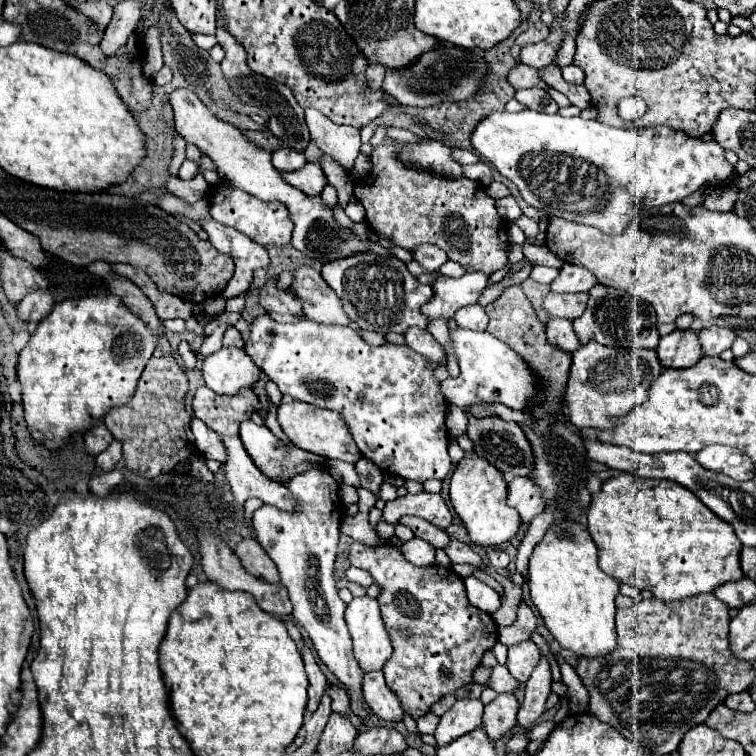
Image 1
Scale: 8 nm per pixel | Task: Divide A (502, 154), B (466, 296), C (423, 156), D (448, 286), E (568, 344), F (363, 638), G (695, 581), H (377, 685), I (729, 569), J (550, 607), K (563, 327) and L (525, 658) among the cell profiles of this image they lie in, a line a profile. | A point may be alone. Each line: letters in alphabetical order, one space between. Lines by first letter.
A
B D
C
E K
F
G I
H
J
L

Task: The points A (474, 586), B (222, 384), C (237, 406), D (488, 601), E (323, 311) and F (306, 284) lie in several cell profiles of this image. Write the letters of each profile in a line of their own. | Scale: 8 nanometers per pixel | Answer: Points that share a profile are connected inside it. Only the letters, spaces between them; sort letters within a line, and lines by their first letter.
A D
B
C
E F

